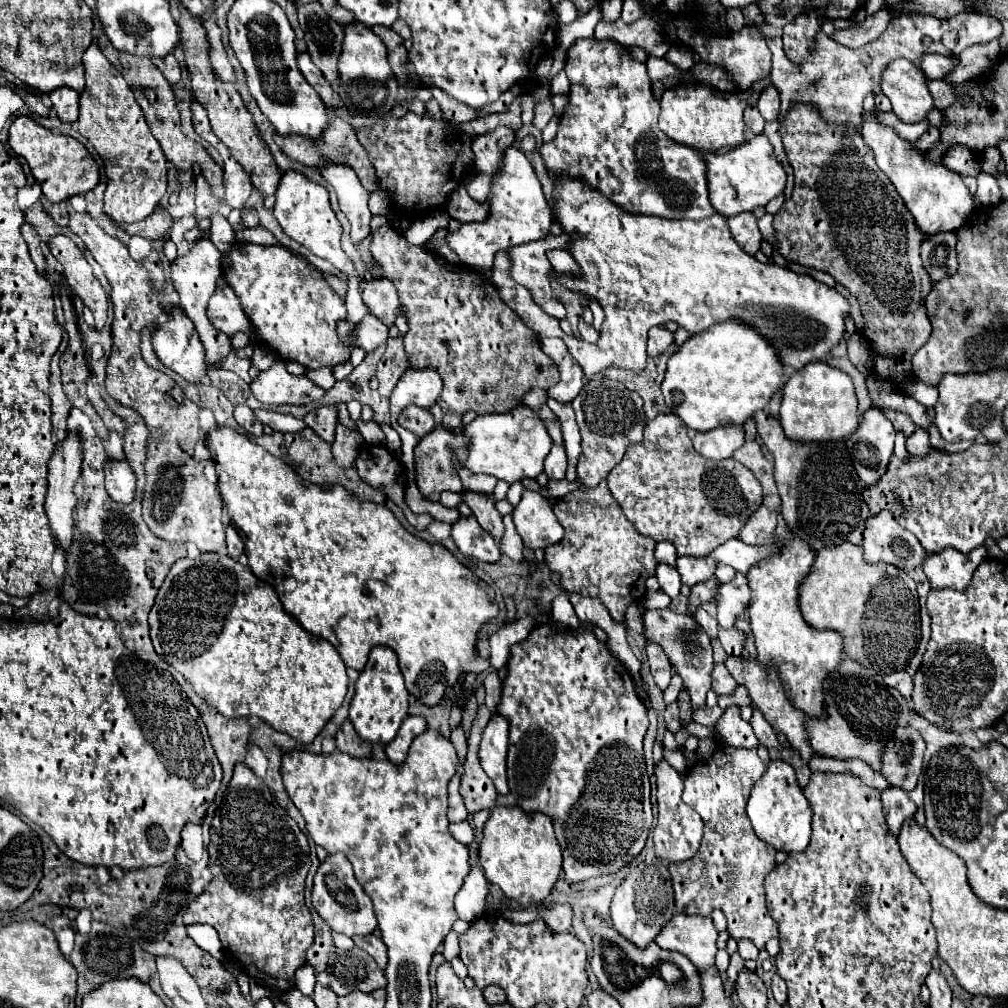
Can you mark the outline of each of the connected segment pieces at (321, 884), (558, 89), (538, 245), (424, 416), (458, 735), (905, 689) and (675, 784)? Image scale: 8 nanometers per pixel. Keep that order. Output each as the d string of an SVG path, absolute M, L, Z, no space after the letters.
M342 853L328 855L328 859L318 867L314 875L312 889L312 905L318 915L332 927L332 931L344 933L348 937L354 935L370 935L376 927L376 915L372 909L372 899L364 893L362 885L356 881L352 873L352 865Z
M560 71L554 79L552 79L552 83L550 83L550 89L552 89L552 95L568 95L568 77L566 77L566 73L564 71Z
M548 237L546 241L538 239L534 243L526 243L522 247L516 247L514 251L510 251L510 277L524 285L534 301L550 315L564 319L566 317L566 309L564 305L554 297L552 289L550 289L550 281L548 281L548 271L550 271L550 261L546 257L548 249L564 249L566 247L566 237Z
M410 405L406 407L406 411L402 411L402 415L398 415L398 425L414 433L416 437L424 437L434 429L434 417L428 409Z
M458 725L456 729L452 729L450 741L452 741L452 745L456 747L460 761L464 761L464 759L466 759L466 735L464 735L464 729L462 729L462 725Z
M896 671L896 673L890 673L884 677L886 683L894 689L898 689L906 699L910 699L910 693L912 693L912 677L906 673L906 671Z
M664 759L656 765L656 779L658 779L658 783L656 783L658 785L658 789L656 789L658 819L656 819L656 827L652 831L656 855L664 861L670 861L670 863L692 859L698 853L704 823L702 823L700 815L690 805L686 805L682 801L682 789L684 789L682 775L678 771L674 771Z

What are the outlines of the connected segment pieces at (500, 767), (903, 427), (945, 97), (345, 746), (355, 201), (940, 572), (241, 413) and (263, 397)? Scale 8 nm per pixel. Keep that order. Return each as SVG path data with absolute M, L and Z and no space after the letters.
M492 715L480 741L478 759L482 769L494 781L500 795L508 795L506 781L506 753L508 753L508 721L500 715Z
M882 409L882 411L884 411L884 415L892 421L892 425L894 425L896 431L902 431L906 437L910 437L910 435L914 433L916 425L914 425L914 421L910 419L910 415L900 413L900 411L894 411L894 409Z
M940 79L928 81L928 87L930 87L930 95L934 95L934 105L938 109L946 109L948 105L952 105L956 101L956 97L950 91L950 85L942 85Z
M346 719L340 727L338 727L338 733L336 733L336 747L352 757L368 757L370 755L370 749L372 745L366 743L364 739L358 737L358 733L354 731L350 719Z
M326 163L320 169L320 173L334 187L338 201L340 201L340 209L352 225L352 231L350 231L352 243L360 245L362 239L370 235L370 219L372 219L372 213L368 209L366 189L358 181L356 173L346 165Z
M978 547L970 553L960 553L954 549L928 555L920 569L926 573L932 589L956 589L964 591L976 571L976 567L986 559L986 547Z
M244 405L236 407L236 409L234 409L234 419L236 419L238 425L244 427L250 435L256 435L256 437L262 435L262 423L256 419L256 415L254 415L252 409L248 409L248 407L244 407Z
M274 363L250 383L254 397L264 405L310 405L326 391L312 383L306 375L292 375L284 363Z

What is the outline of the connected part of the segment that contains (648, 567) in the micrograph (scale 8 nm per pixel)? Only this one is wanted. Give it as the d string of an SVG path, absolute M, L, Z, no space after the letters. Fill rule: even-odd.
M606 481L592 489L584 485L578 487L566 497L556 499L552 509L566 535L556 545L546 547L546 565L550 571L560 573L566 591L600 599L610 609L612 619L624 623L624 613L636 591L646 591L646 580L656 575L656 541L642 537L634 527L630 527L632 523L624 517L618 501L610 495ZM586 511L592 511L592 515L586 517Z

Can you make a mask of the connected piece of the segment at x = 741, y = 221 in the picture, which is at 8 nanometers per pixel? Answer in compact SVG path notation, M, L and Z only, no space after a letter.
M742 213L742 215L734 215L734 219L728 219L730 231L734 235L734 239L738 241L738 245L750 253L756 255L762 243L762 235L760 229L756 225L756 217L752 213Z

